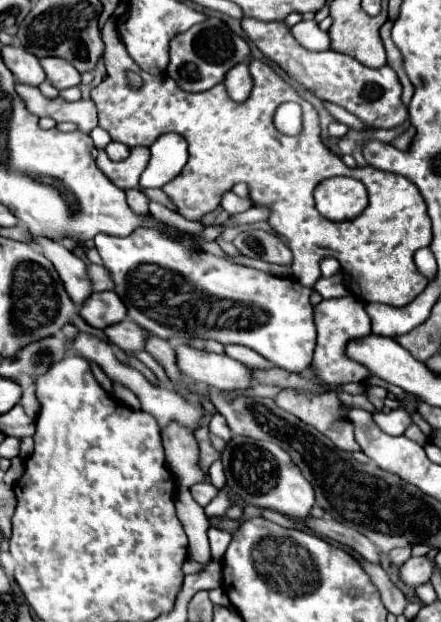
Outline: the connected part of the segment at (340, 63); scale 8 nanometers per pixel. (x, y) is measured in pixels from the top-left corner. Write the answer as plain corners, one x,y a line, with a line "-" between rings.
244,17
242,27
266,57
278,63
290,77
312,91
318,99
344,107
374,129
394,129
408,119
408,107
402,103
402,83
390,65
372,69
338,51
308,51
294,39
284,21
264,23

